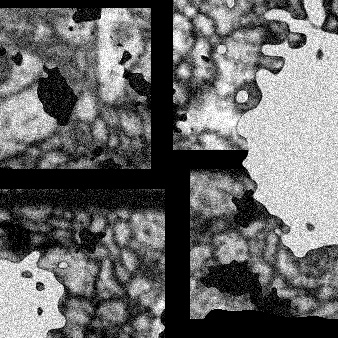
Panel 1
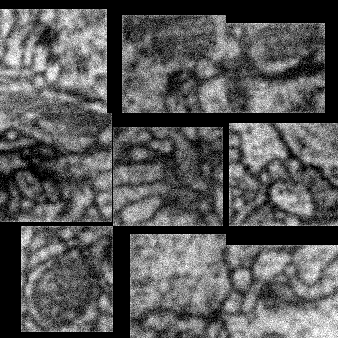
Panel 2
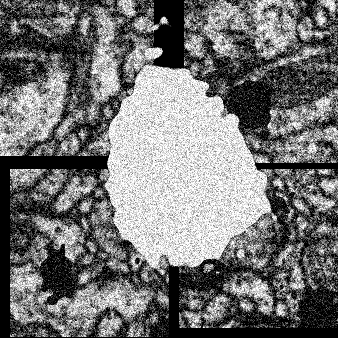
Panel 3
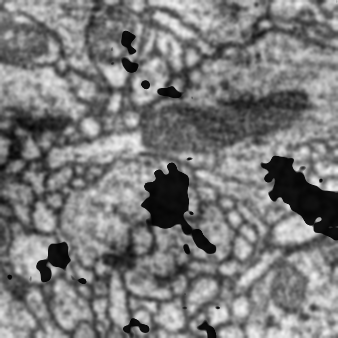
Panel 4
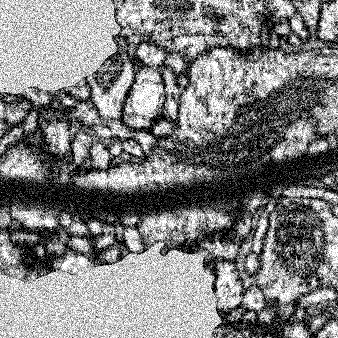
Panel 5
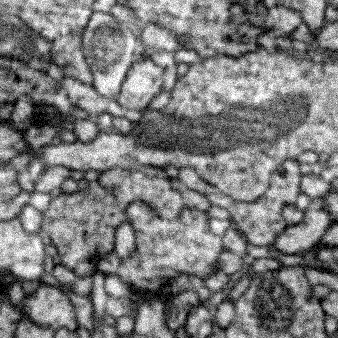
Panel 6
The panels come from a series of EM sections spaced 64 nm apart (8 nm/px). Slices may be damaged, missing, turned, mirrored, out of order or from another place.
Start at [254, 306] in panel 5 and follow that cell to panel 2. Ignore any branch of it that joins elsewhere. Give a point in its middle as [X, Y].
[104, 325]

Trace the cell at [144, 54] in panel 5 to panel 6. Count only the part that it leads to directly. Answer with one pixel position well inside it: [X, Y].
[154, 37]

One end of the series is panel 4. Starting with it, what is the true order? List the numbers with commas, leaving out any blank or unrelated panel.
4, 6, 5, 1, 3, 2

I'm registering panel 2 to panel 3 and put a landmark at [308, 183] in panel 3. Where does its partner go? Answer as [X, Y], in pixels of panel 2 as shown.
[64, 210]

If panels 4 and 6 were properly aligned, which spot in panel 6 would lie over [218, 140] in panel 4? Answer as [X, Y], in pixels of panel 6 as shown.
[208, 149]

